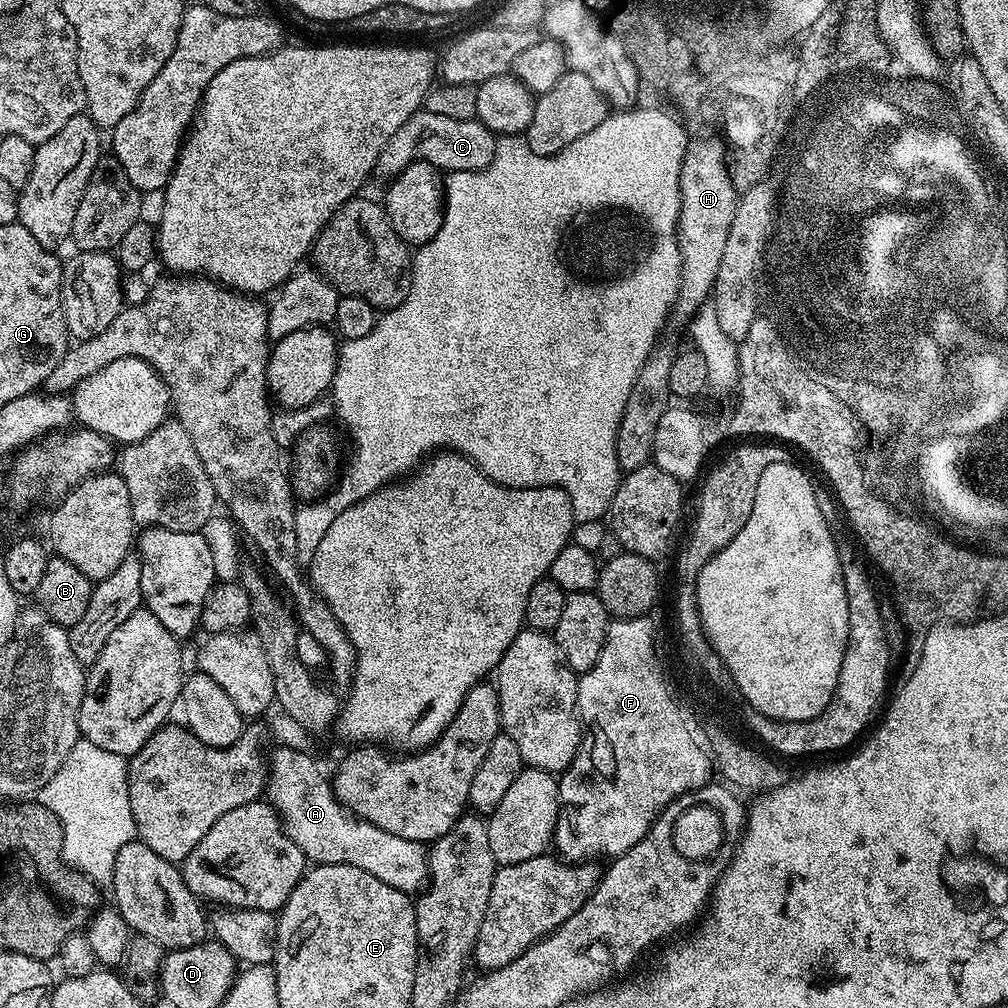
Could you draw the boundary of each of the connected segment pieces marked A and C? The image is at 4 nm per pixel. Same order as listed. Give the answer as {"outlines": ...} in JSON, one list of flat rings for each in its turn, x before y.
{"outlines":[[[296,748,271,749,266,800,277,812,284,832,304,852,305,861,318,864,349,864,374,874,394,890,416,894,428,883,428,848,425,845,386,834,344,807,334,794,329,777,320,773,316,760]],[[423,110,416,112,390,138,390,142,382,150,380,160,376,163,376,172,385,178,397,176,406,170,408,164,416,160,425,160,439,168,441,173,450,172,477,172,490,162,496,153,496,133,490,131,479,120,459,120,445,118,443,114,430,114]]]}

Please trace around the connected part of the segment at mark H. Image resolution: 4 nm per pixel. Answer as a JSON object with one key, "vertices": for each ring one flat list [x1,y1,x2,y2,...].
{"vertices":[[717,136,693,139,680,167,680,220,676,223,676,240,680,244,680,289,676,295,674,316,685,322,695,317,706,300,710,287,715,286,715,278,722,262,720,248,727,247,724,245,724,232,728,232,728,220,732,220,732,190,735,185,732,184,729,161,726,159,725,141]]}

